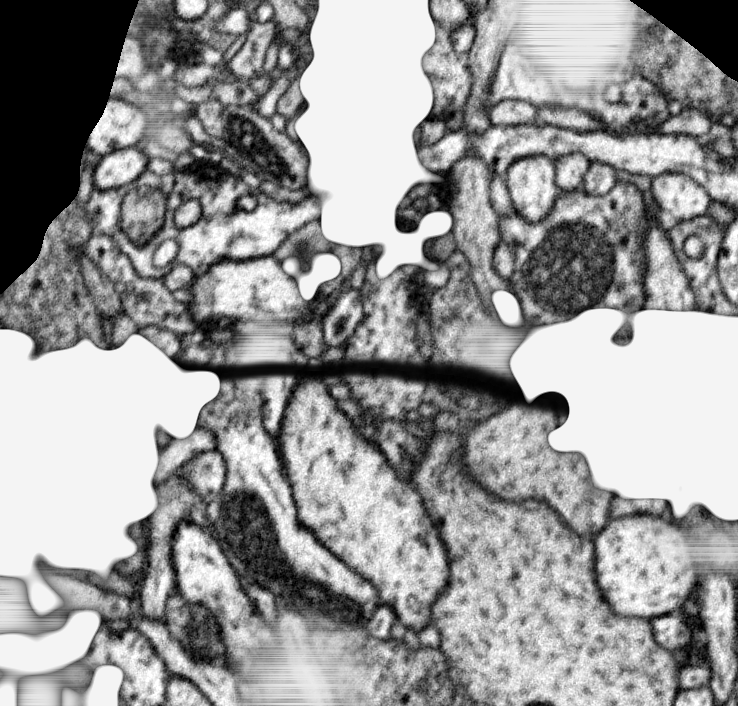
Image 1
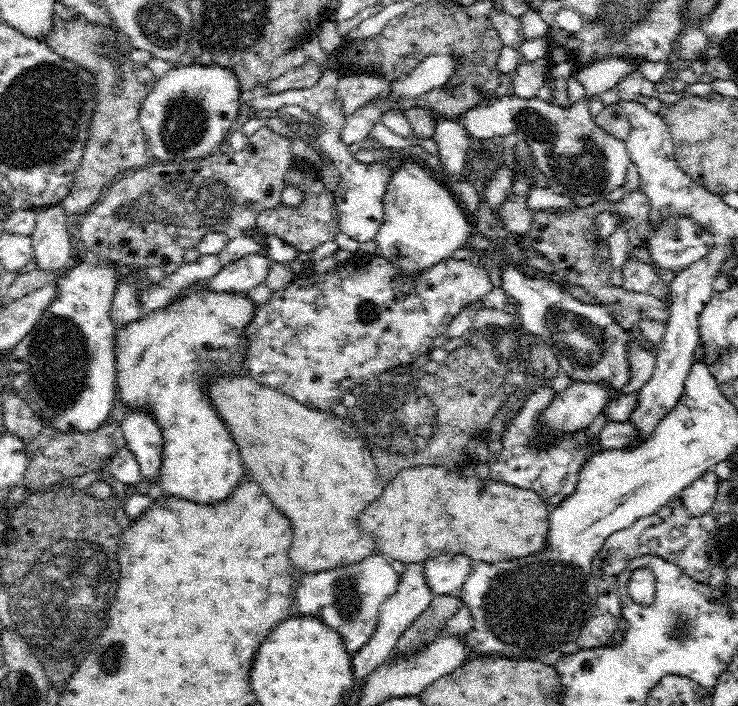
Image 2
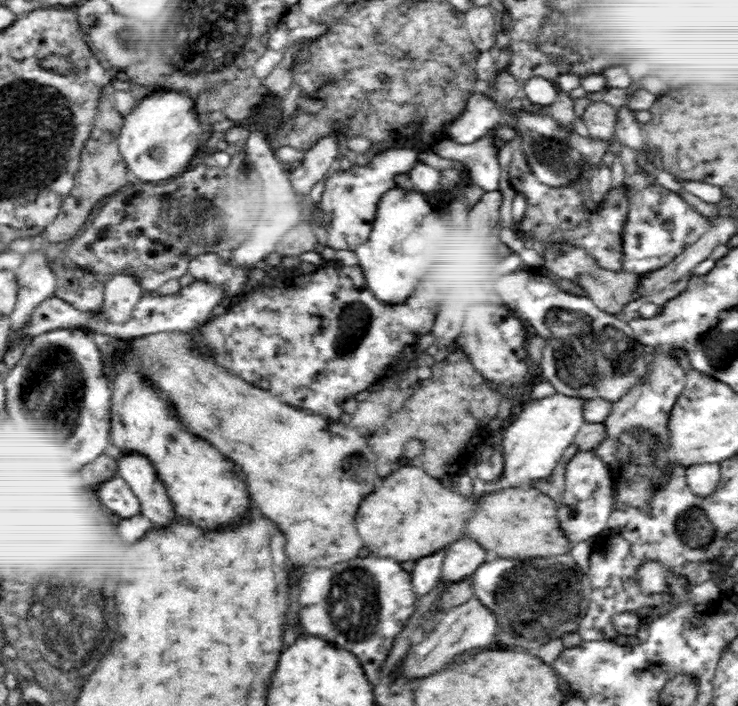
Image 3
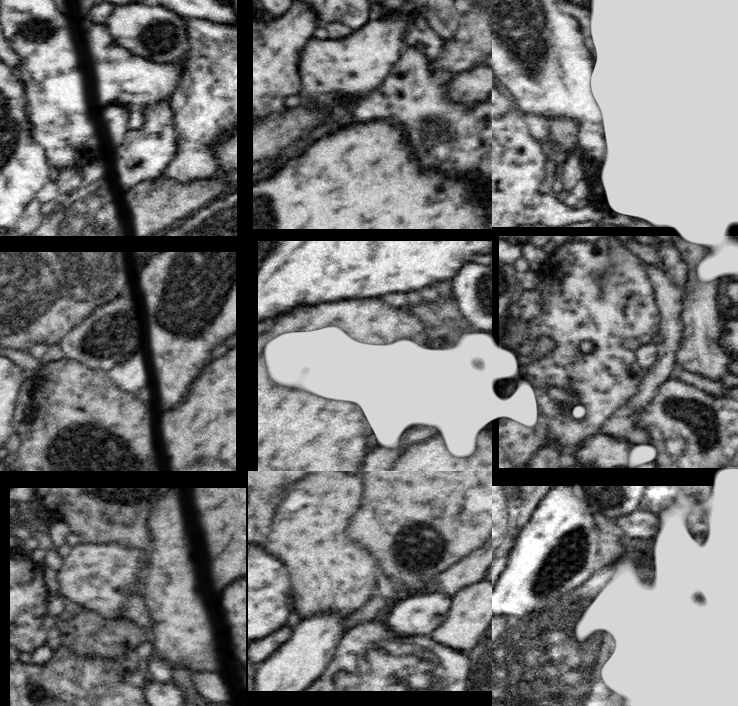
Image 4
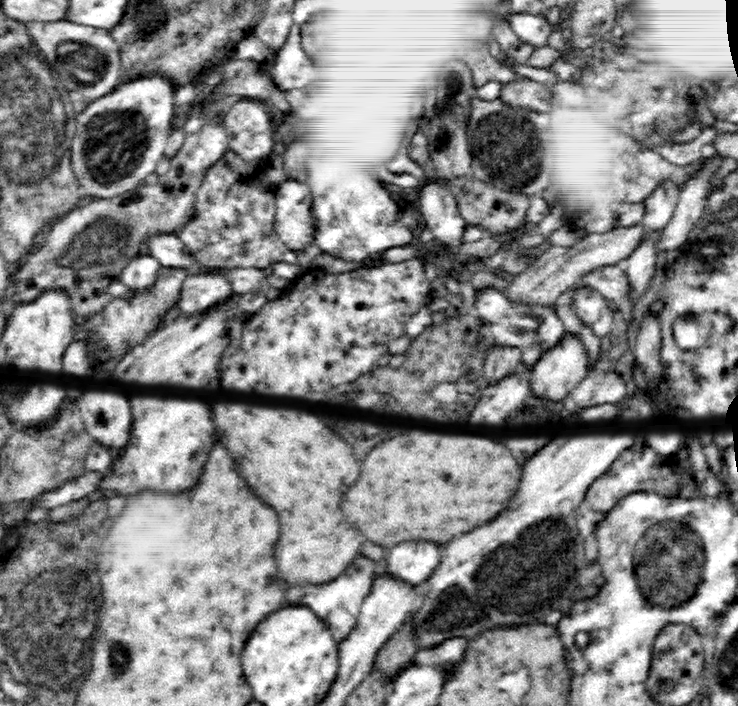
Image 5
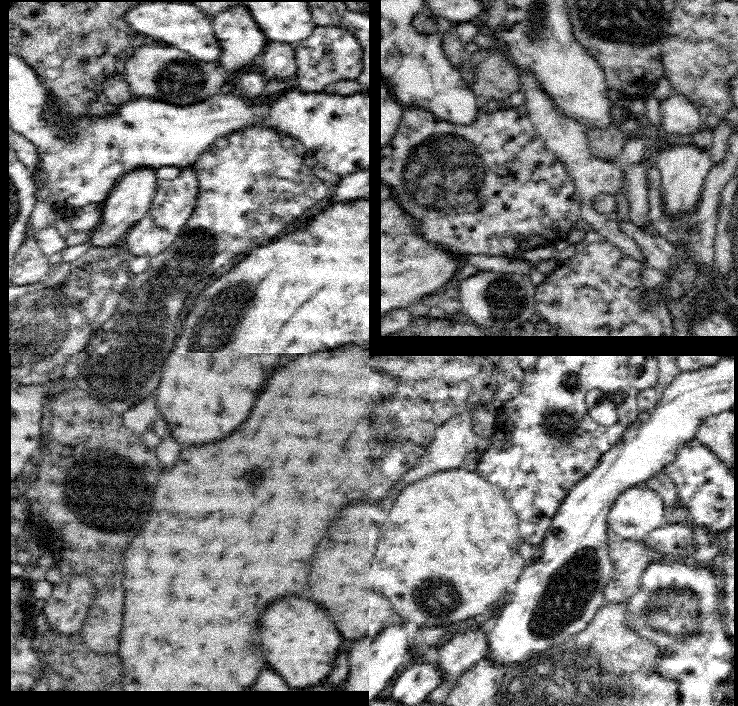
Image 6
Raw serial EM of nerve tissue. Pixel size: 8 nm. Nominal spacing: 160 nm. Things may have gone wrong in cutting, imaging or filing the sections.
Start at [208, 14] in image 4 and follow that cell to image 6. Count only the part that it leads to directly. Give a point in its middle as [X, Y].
[178, 25]

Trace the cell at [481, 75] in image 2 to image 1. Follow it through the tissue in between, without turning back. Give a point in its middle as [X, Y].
[144, 210]

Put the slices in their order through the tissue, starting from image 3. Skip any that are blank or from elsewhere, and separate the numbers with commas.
3, 2, 5, 1, 6, 4

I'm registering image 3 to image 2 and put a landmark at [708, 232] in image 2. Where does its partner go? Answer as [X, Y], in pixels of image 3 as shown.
[693, 225]

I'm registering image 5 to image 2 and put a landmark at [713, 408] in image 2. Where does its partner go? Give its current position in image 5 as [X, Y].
[669, 384]

